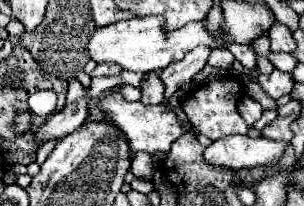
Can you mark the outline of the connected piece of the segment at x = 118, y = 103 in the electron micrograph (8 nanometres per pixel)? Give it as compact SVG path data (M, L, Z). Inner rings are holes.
M119 92L105 96L103 100L99 98L91 98L89 102L89 114L95 118L109 118L117 124L117 128L121 128L121 132L127 134L129 146L133 152L169 152L171 144L187 134L187 132L195 132L195 126L191 122L181 122L179 116L173 112L173 108L159 104L159 106L145 106L141 102L127 102Z

